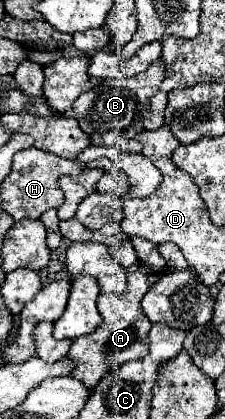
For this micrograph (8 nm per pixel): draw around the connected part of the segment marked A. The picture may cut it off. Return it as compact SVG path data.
M139 261L127 269L127 289L123 295L99 295L97 309L103 317L103 323L95 329L93 335L85 335L73 341L69 357L75 361L75 371L71 377L83 381L85 387L93 389L105 371L115 369L117 365L123 365L131 359L143 359L149 353L147 333L151 329L151 321L141 309L141 299L151 289L151 285L159 281L161 275L161 271L155 271L153 267Z

